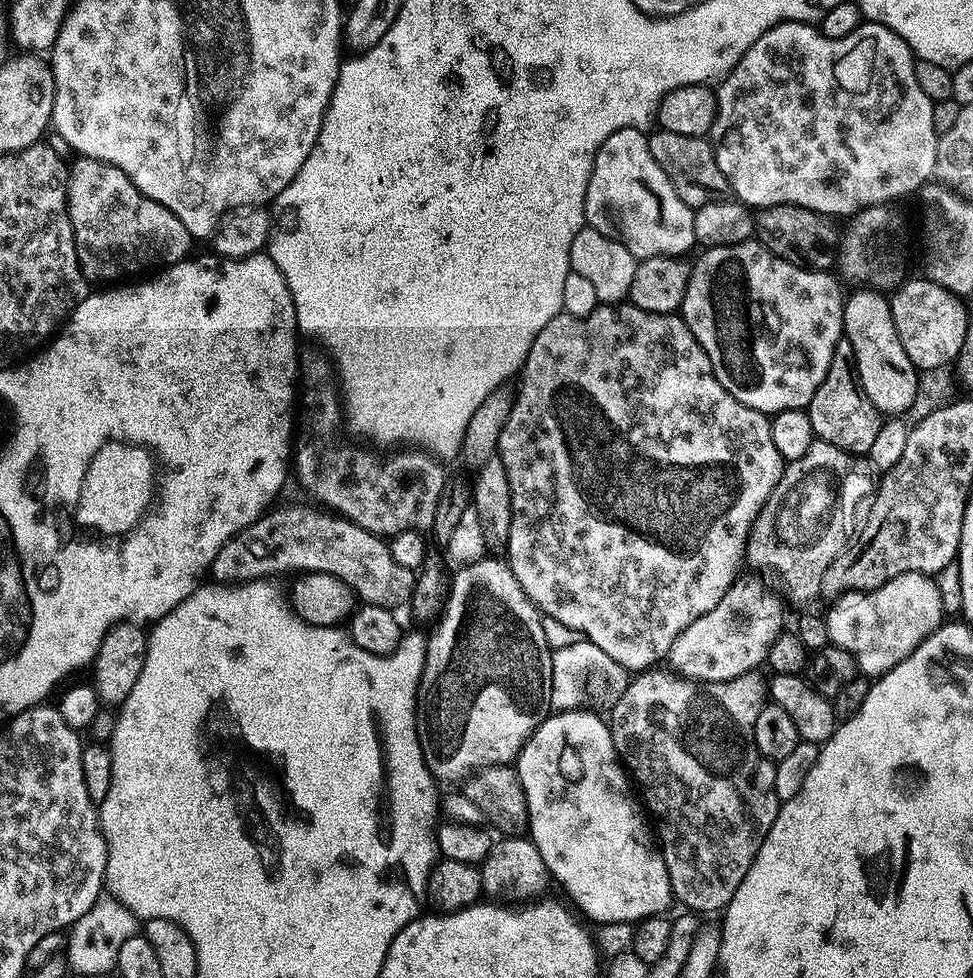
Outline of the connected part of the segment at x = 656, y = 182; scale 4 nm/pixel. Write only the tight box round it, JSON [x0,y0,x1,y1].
[584,128,697,261]

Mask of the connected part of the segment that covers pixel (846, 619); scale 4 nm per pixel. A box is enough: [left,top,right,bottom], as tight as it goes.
[826,572,945,678]

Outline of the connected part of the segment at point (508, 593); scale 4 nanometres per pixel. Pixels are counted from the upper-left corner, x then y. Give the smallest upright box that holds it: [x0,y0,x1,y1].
[416,558,553,782]

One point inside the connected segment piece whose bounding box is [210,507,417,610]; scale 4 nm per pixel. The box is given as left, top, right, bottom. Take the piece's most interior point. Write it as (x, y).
(299, 538)

